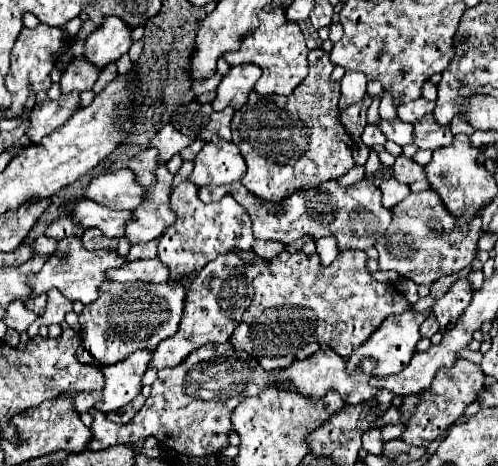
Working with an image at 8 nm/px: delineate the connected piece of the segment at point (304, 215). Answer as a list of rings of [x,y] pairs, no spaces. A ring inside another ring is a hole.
[[[328,181],[320,187],[302,189],[288,199],[282,201],[280,215],[274,215],[272,205],[266,205],[258,197],[250,195],[250,191],[240,183],[230,183],[224,187],[200,187],[198,189],[200,199],[204,203],[212,203],[222,199],[222,195],[230,193],[234,199],[248,211],[252,225],[254,225],[254,237],[256,239],[274,239],[282,243],[292,243],[300,239],[302,235],[312,235],[314,239],[334,235],[338,239],[338,249],[368,249],[374,247],[378,237],[388,229],[392,217],[390,209],[382,205],[382,191],[372,181],[360,181],[350,187],[340,187],[336,181]]]

